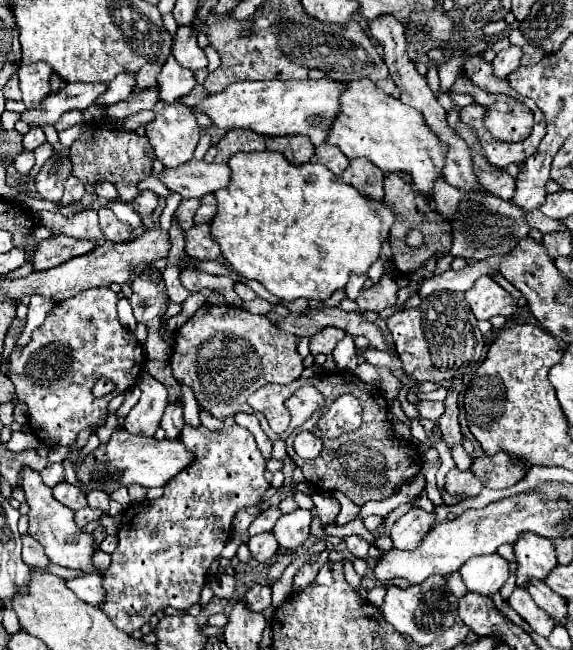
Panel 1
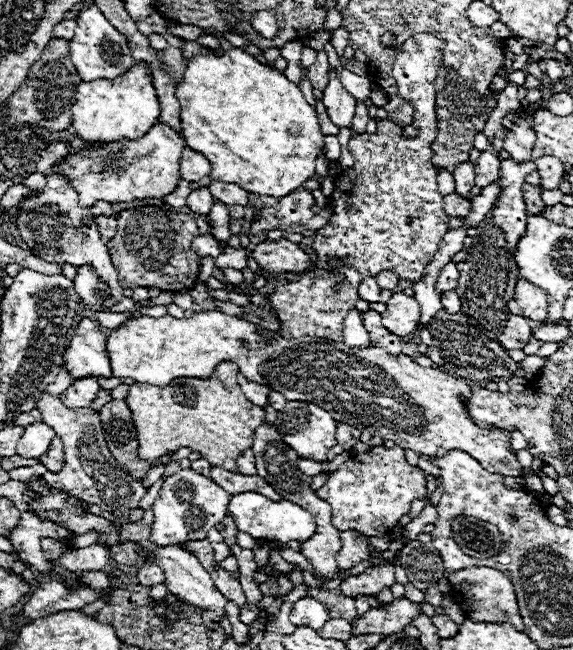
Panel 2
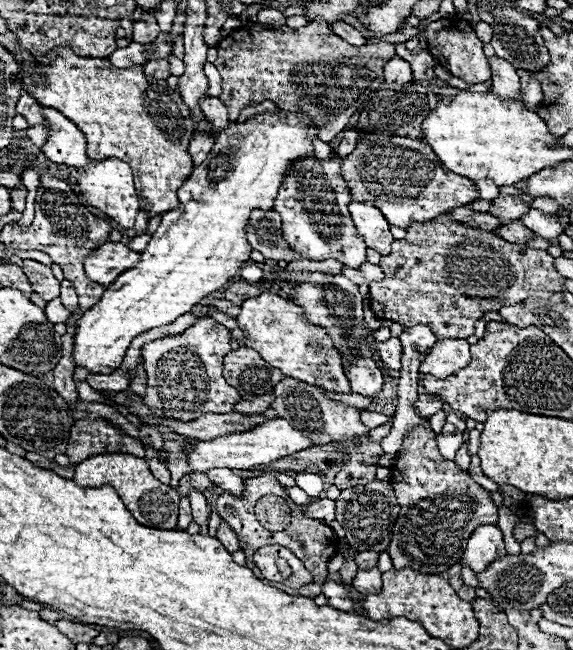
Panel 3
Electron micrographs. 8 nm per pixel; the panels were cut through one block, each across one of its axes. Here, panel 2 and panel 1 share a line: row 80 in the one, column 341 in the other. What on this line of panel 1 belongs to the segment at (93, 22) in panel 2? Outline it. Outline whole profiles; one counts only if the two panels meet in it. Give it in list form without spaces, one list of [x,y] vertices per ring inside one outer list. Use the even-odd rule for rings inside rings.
[[[264,80],[264,82],[232,82],[226,90],[218,94],[210,94],[202,102],[194,106],[196,112],[206,114],[218,128],[222,130],[252,130],[262,136],[292,136],[292,134],[304,134],[312,140],[314,146],[324,142],[324,136],[328,136],[328,124],[332,124],[336,112],[340,112],[338,106],[338,94],[344,90],[344,84],[334,80]]]

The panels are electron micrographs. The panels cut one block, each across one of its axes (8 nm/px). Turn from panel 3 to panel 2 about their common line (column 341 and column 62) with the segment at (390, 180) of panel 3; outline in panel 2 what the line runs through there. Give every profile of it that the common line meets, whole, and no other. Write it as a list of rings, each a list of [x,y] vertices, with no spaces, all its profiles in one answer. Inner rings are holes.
[[[158,122],[140,140],[134,140],[134,142],[122,140],[122,142],[110,144],[108,150],[106,150],[106,144],[86,146],[82,152],[76,152],[74,156],[66,156],[62,170],[70,178],[70,184],[78,190],[78,202],[82,206],[92,206],[96,200],[128,202],[128,200],[144,200],[144,198],[164,198],[176,188],[180,180],[180,156],[184,148],[186,148],[184,136],[176,132],[174,128],[168,128],[168,124]]]

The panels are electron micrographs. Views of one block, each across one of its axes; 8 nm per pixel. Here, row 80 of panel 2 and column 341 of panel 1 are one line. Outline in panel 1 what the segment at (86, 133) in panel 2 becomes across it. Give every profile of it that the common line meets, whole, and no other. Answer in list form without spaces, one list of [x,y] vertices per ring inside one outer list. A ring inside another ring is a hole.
[[[356,80],[356,82],[344,82],[344,84],[346,84],[346,90],[340,94],[340,114],[330,124],[326,144],[338,146],[348,160],[368,158],[378,168],[382,168],[382,172],[396,172],[396,170],[410,172],[418,192],[424,198],[432,198],[432,184],[442,176],[444,158],[446,158],[446,144],[440,144],[440,140],[436,140],[436,136],[426,128],[420,112],[416,112],[414,108],[400,104],[400,100],[384,94],[382,90],[376,88],[374,82]]]

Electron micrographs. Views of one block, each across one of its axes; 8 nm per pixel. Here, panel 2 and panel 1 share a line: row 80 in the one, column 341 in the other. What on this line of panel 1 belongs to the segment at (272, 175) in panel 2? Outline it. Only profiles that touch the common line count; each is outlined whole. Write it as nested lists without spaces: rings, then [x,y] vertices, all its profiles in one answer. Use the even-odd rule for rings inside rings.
[[[238,152],[230,158],[232,180],[228,188],[214,192],[218,214],[210,230],[222,248],[222,256],[246,280],[258,280],[280,300],[328,300],[336,290],[344,290],[350,274],[366,274],[380,258],[382,244],[390,236],[394,212],[382,202],[360,194],[340,180],[324,164],[294,166],[276,152]]]

